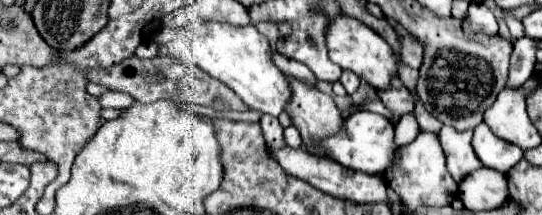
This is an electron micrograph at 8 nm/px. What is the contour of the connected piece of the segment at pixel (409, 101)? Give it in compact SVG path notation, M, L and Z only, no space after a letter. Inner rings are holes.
M397 75L393 77L389 89L377 91L377 97L379 97L379 99L383 101L383 105L393 113L391 123L397 123L405 113L413 111L413 107L415 107L413 95L403 87L403 83L401 83L401 79L399 79Z

